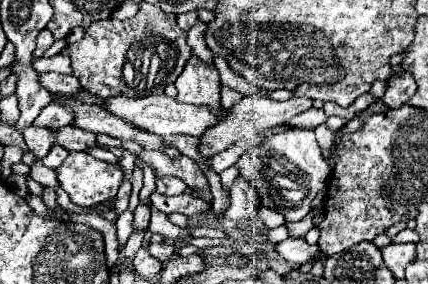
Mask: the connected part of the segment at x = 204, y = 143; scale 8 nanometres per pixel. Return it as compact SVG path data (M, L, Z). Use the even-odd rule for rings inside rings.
M249 95L249 97L243 97L241 103L237 103L235 107L227 109L227 113L223 115L223 119L215 125L215 127L209 127L201 137L199 137L199 155L201 157L213 157L215 153L219 151L225 151L227 147L235 145L237 141L253 135L253 133L263 133L275 125L283 125L283 123L289 123L295 115L311 109L313 101L307 99L307 97L291 97L287 101L275 101L269 99L269 97L259 97L259 95Z

